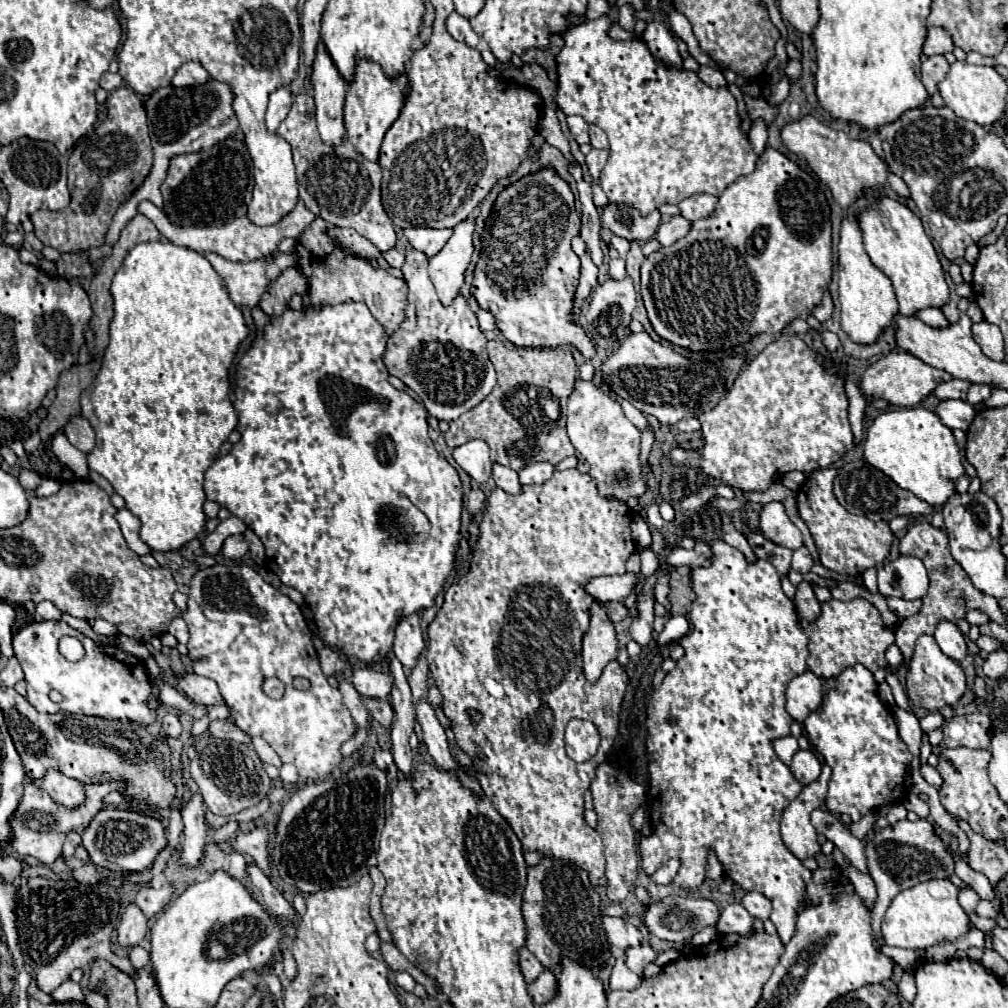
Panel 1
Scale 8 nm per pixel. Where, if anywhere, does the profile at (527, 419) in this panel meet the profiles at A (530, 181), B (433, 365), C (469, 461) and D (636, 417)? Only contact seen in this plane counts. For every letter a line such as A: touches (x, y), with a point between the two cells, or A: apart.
A: touches (512, 345)
B: touches (489, 392)
C: touches (484, 442)
D: apart

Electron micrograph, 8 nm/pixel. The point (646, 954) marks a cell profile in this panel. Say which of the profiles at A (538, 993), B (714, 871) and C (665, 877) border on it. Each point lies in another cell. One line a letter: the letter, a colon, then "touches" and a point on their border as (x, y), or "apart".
A: apart
B: apart
C: apart

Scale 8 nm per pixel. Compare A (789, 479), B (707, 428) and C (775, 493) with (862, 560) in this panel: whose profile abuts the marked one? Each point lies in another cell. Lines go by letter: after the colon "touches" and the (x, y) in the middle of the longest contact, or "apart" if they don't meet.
A: touches (802, 483)
B: touches (820, 468)
C: touches (806, 526)

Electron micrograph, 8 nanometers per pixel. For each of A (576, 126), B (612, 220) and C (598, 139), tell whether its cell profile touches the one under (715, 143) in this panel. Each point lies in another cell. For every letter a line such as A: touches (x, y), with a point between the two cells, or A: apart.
A: touches (580, 116)
B: touches (634, 208)
C: touches (604, 132)

